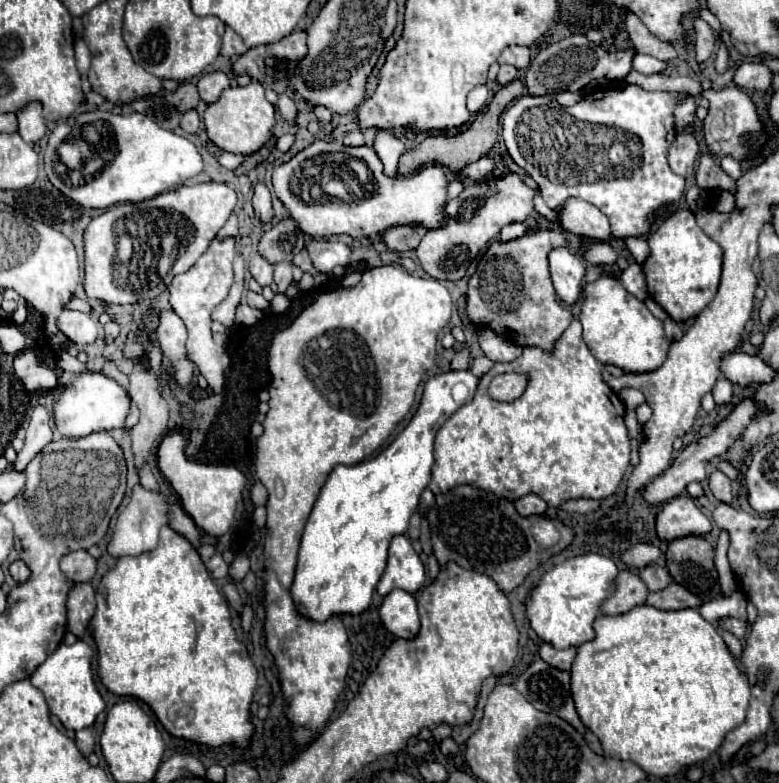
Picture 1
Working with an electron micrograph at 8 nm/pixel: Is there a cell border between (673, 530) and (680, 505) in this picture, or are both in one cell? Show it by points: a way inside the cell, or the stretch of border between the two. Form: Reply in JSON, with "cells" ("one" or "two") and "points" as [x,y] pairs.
{"cells":"one","points":[[665,522]]}

